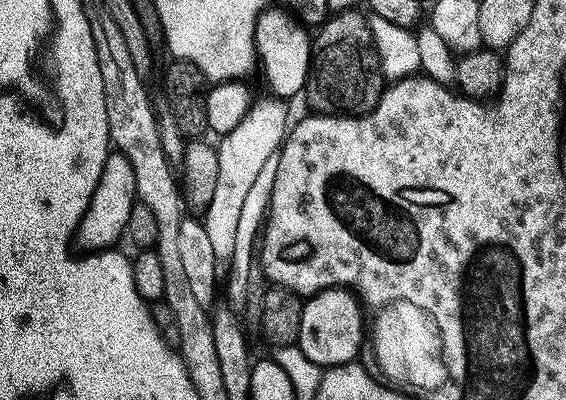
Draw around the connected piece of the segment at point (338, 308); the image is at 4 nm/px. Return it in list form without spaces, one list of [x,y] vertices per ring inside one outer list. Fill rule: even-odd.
[[[343,286],[326,288],[324,292],[306,297],[301,314],[298,348],[309,361],[319,365],[323,370],[352,363],[358,357],[355,355],[363,344],[362,310],[364,311],[356,293]]]

